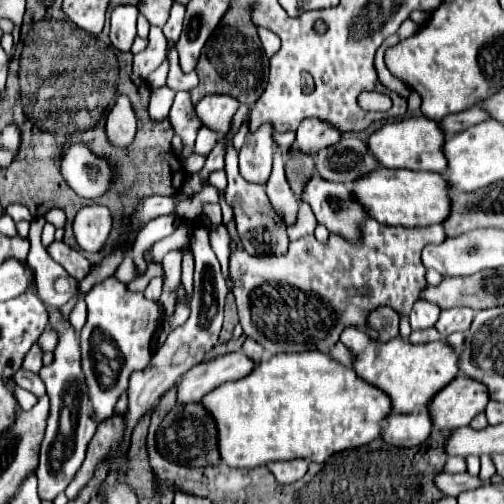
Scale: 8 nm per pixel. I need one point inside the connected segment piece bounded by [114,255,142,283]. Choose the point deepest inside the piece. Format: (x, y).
(128, 271)

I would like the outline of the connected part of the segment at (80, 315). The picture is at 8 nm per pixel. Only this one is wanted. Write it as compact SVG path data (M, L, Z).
M80 299L69 314L68 321L70 321L70 325L74 327L74 331L76 331L76 333L80 333L80 329L82 329L82 327L84 327L84 323L86 323L86 318L86 303L83 299Z

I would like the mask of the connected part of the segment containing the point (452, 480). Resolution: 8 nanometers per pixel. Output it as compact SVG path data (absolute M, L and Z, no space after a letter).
M440 473L436 477L436 487L450 495L450 497L458 497L460 493L468 491L468 489L476 489L480 487L484 481L480 477L472 477L470 473L460 473L460 475L450 475L450 473Z

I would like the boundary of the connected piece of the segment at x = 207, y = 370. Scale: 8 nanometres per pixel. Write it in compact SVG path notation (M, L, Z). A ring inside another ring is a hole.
M230 353L220 355L212 361L200 363L192 367L178 383L178 401L180 403L192 403L200 401L204 395L208 395L212 389L220 387L226 381L234 381L240 377L246 377L254 369L254 363L242 353Z

